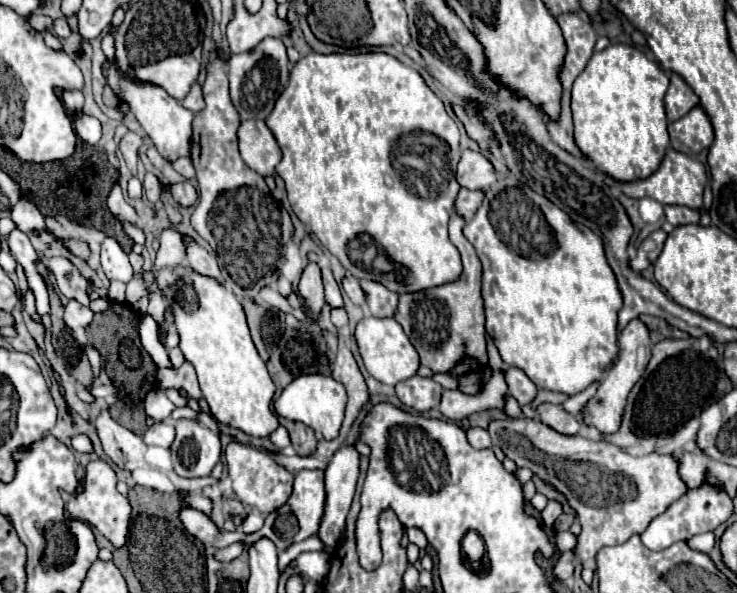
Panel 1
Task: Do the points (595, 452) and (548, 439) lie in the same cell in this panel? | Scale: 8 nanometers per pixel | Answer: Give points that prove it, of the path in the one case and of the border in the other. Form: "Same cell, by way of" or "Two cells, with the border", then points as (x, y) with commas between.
Same cell, by way of (572, 447)

